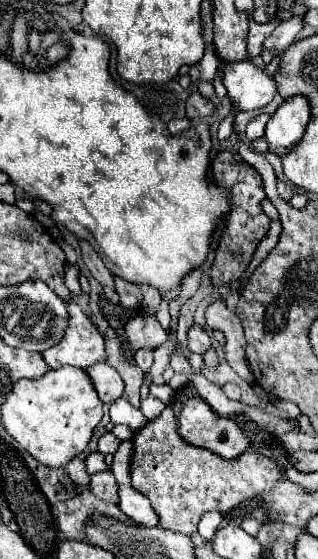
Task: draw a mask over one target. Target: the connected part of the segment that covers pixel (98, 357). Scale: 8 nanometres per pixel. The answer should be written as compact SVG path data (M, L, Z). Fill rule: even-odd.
M70 300L68 310L72 322L66 328L62 342L42 354L44 362L50 366L50 370L58 370L62 366L88 368L96 362L104 362L104 338L98 334L90 318L82 312L80 304Z

